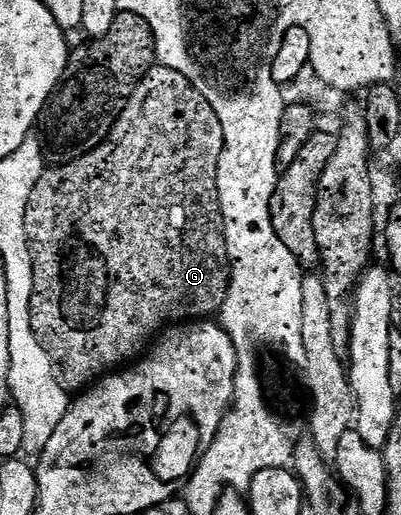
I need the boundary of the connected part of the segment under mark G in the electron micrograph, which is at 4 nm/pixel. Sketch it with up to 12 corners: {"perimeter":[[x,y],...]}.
{"perimeter":[[154,66],[31,190],[66,389],[213,318],[223,126]]}

